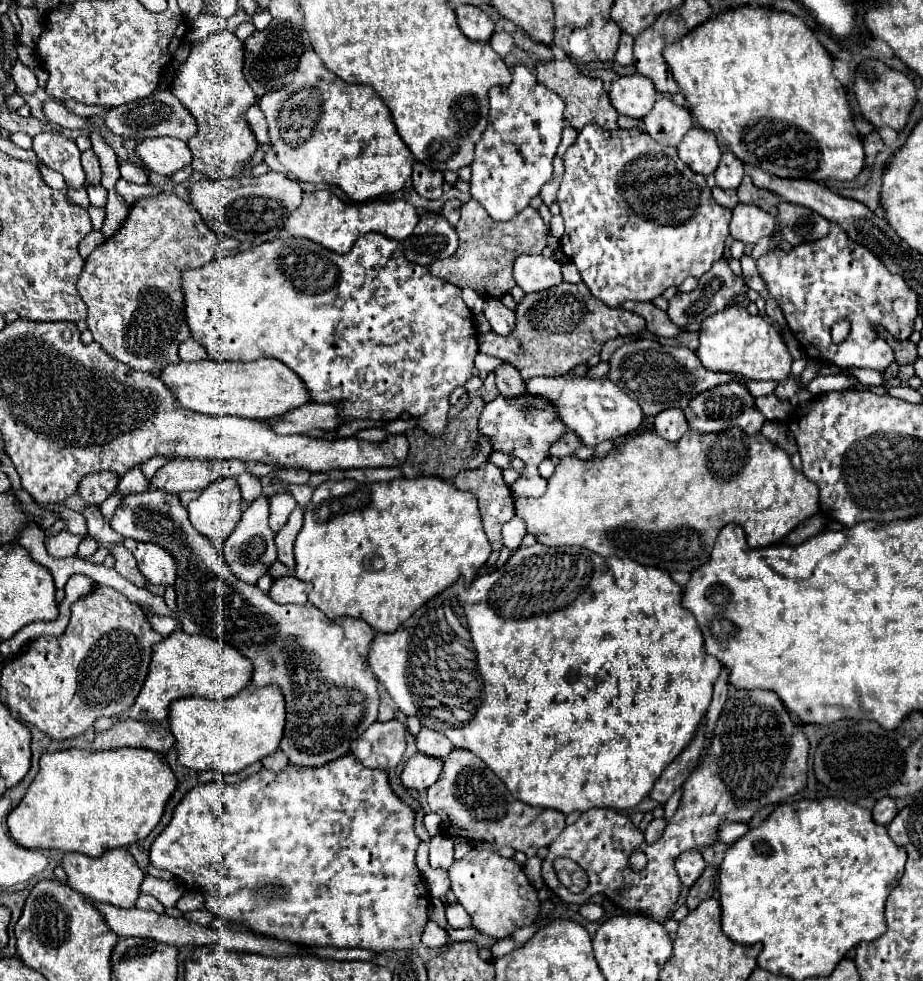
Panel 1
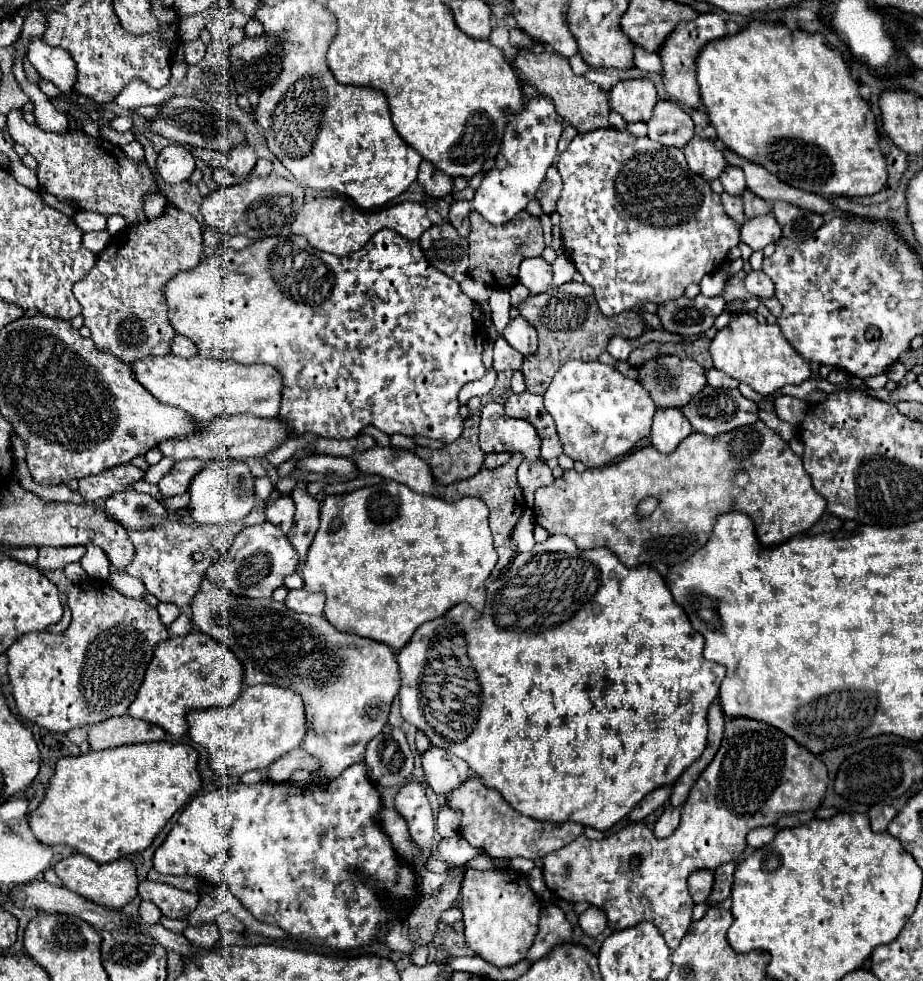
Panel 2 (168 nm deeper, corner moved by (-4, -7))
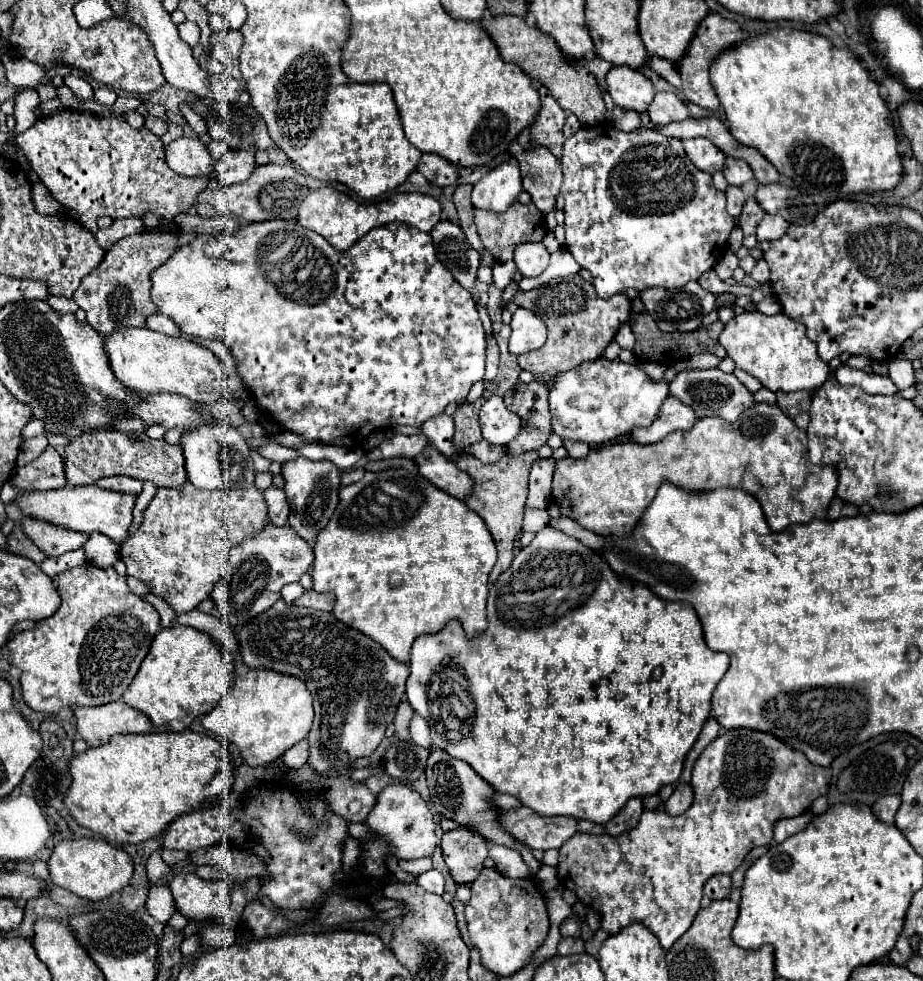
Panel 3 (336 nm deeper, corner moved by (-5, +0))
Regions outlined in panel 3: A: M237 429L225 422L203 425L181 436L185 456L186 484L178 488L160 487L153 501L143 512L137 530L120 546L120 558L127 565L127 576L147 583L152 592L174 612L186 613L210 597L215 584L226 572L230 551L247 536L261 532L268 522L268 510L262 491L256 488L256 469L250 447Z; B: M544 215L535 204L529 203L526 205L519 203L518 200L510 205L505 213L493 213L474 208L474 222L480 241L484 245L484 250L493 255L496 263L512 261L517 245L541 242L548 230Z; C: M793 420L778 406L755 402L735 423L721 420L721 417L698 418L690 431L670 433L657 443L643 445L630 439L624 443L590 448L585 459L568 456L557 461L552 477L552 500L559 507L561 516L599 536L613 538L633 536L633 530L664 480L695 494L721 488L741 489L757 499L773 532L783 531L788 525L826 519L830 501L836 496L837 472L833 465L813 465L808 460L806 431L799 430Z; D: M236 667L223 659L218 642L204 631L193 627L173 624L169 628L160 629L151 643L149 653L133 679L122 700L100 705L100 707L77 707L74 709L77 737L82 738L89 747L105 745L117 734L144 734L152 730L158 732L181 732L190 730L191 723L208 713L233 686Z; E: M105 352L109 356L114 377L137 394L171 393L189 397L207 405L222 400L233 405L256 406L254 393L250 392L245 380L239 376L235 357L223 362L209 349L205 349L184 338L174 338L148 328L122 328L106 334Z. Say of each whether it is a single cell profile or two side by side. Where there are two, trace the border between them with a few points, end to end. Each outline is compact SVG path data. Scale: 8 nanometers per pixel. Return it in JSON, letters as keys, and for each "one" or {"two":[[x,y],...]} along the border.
{"A":{"two":[[188,482],[198,488],[209,490],[255,487]]},"B":"one","C":"one","D":{"two":[[122,699],[126,704],[138,709],[150,721],[154,729]]},"E":"one"}

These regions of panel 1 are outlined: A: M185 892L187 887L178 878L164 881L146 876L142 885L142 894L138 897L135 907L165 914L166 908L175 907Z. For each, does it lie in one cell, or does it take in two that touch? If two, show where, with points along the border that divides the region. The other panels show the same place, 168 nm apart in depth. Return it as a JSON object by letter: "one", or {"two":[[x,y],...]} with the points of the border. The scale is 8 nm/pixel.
{"A":{"two":[[142,894],[151,894],[165,908]]}}

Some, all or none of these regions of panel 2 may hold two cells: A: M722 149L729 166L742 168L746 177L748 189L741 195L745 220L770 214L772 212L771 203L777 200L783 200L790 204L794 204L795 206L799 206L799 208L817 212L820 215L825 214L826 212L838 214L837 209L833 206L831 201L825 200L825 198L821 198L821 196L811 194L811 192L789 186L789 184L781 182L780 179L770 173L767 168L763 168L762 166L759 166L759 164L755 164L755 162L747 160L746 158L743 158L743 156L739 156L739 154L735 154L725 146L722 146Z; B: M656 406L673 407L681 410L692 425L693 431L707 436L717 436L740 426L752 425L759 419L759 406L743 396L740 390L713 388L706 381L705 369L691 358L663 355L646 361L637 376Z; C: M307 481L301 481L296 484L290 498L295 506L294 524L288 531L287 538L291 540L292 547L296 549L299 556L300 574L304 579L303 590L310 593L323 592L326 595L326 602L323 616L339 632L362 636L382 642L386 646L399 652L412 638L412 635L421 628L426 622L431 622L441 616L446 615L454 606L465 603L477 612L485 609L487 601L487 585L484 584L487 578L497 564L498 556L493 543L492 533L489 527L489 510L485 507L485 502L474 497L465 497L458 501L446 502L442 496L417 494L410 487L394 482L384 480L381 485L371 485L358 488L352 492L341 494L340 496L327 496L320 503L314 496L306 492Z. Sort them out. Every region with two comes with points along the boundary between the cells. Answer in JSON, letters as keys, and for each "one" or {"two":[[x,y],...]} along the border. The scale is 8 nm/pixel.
{"A":{"two":[[748,187],[753,193],[770,203]]},"B":{"two":[[706,384],[692,397],[679,409]]},"C":{"two":[[321,503],[319,526],[300,568]]}}

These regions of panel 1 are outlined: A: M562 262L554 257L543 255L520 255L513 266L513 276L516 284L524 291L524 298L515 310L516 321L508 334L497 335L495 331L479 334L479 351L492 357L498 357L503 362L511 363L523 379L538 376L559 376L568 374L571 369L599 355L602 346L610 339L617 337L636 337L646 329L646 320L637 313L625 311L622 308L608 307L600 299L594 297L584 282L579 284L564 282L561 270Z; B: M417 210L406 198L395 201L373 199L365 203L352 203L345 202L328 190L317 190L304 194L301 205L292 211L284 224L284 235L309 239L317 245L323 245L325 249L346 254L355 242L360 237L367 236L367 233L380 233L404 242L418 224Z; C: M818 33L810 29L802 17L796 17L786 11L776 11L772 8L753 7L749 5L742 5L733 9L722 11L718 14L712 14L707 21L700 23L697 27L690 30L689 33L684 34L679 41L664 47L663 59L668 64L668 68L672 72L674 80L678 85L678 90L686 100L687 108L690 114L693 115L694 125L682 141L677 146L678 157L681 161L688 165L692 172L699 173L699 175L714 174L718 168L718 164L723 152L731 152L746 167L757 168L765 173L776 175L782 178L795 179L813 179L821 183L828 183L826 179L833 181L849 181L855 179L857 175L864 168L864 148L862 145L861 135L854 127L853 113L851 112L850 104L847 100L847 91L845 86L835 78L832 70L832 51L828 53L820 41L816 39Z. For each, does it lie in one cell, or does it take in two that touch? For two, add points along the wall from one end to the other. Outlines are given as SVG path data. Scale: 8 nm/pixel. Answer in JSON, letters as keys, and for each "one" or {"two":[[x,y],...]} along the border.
{"A":{"two":[[563,282],[542,291],[525,294]]},"B":"one","C":{"two":[[694,125],[709,130],[714,135],[722,152]]}}

